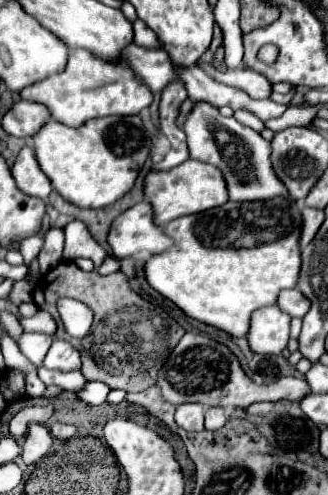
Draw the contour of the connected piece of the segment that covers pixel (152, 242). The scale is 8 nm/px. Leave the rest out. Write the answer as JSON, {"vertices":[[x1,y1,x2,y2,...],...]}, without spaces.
{"vertices":[[144,200,122,212,108,230,108,244,116,258,134,256,142,250,160,254,174,242,152,222,152,206]]}

